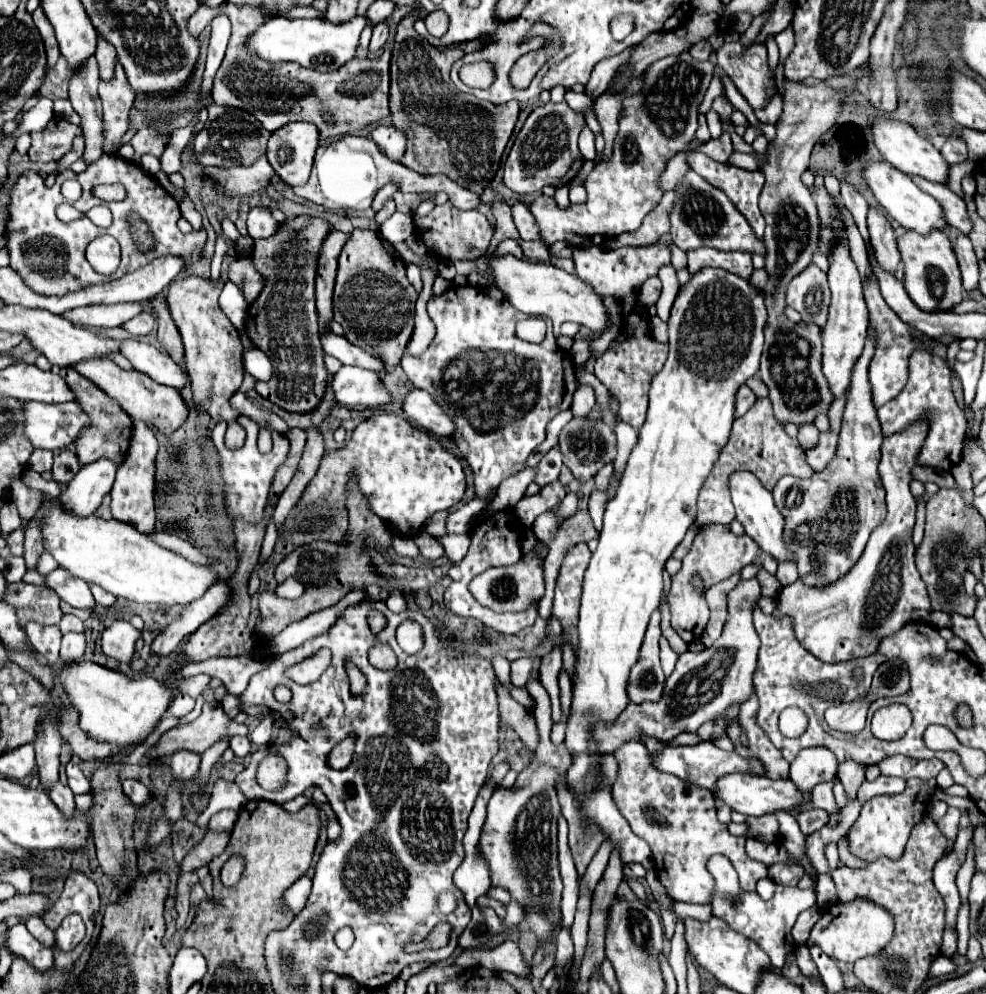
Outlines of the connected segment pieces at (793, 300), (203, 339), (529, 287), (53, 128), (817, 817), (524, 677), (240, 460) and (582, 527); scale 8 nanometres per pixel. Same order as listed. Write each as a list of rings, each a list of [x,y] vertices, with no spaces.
[[[814,263],[798,273],[786,289],[786,305],[794,307],[804,323],[814,323],[818,327],[826,325],[830,307],[830,289],[826,273]]]
[[[184,275],[170,285],[166,301],[184,341],[186,369],[192,381],[196,409],[204,409],[216,421],[232,421],[240,413],[230,407],[228,399],[232,393],[238,391],[242,383],[244,365],[242,365],[240,335],[218,305],[218,295],[222,291],[222,285],[224,283],[212,285],[202,277]]]
[[[494,251],[482,253],[478,259],[484,259],[488,263],[486,273],[472,271],[468,275],[468,283],[474,287],[496,287],[504,293],[504,297],[522,313],[530,317],[550,317],[554,323],[554,331],[564,321],[574,321],[580,325],[586,325],[588,329],[602,333],[608,327],[608,313],[602,303],[602,299],[594,293],[590,285],[586,285],[576,275],[566,273],[564,269],[552,265],[552,263],[538,263],[528,259],[518,259],[514,255],[496,255]]]
[[[54,117],[42,132],[32,132],[32,144],[28,157],[32,161],[58,161],[64,153],[72,149],[74,139],[82,135],[82,127],[66,121],[64,117]]]
[[[822,809],[802,811],[802,813],[798,813],[798,825],[804,835],[814,833],[814,831],[822,829],[822,825],[826,825],[826,811],[822,811]]]
[[[530,655],[530,657],[520,657],[516,661],[512,661],[512,679],[518,681],[518,685],[524,685],[530,677],[530,671],[532,671],[532,665],[534,661],[540,659],[540,655]]]
[[[244,415],[238,417],[238,423],[246,429],[246,443],[244,443],[242,449],[238,449],[238,451],[226,449],[224,439],[222,439],[222,423],[218,423],[214,427],[210,441],[212,441],[214,449],[220,455],[220,475],[224,479],[222,499],[224,499],[224,509],[226,509],[228,517],[230,519],[242,517],[246,523],[258,525],[258,523],[264,521],[264,509],[266,509],[266,503],[268,503],[268,497],[270,497],[270,487],[272,487],[272,481],[274,481],[274,475],[276,475],[278,467],[286,461],[286,455],[288,455],[288,449],[290,449],[290,441],[282,433],[272,433],[274,447],[272,447],[270,453],[262,455],[256,449],[258,425],[250,417],[244,417]]]
[[[578,509],[574,515],[570,515],[570,517],[564,519],[562,523],[558,523],[558,515],[556,515],[554,511],[546,511],[546,513],[542,513],[542,515],[534,521],[534,529],[536,529],[538,539],[544,541],[544,543],[548,543],[548,547],[550,547],[550,553],[548,553],[548,557],[546,557],[546,561],[544,561],[544,569],[546,569],[546,593],[544,593],[544,597],[542,597],[538,603],[538,615],[540,615],[542,619],[548,619],[548,617],[552,615],[556,575],[558,575],[558,569],[560,569],[560,563],[562,563],[562,559],[564,559],[566,549],[568,549],[570,545],[580,543],[580,541],[588,543],[590,539],[598,539],[598,531],[596,531],[594,525],[592,525],[590,513],[588,513],[588,511],[582,511],[582,509]]]

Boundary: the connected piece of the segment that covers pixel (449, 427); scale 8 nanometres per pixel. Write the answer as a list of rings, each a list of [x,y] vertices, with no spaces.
[[[412,389],[402,403],[402,411],[418,427],[436,435],[450,435],[454,431],[452,419],[438,407],[438,403],[422,389]]]

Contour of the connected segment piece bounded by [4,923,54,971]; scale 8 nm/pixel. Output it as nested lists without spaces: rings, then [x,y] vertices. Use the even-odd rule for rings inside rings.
[[[18,923],[18,925],[6,929],[4,945],[12,953],[28,959],[28,963],[34,965],[38,971],[50,969],[50,965],[54,963],[54,949],[46,947],[38,939],[34,939],[24,923]]]

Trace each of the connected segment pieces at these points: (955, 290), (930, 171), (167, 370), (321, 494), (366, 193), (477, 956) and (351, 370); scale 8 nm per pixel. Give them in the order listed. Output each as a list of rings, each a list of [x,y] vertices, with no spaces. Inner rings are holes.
[[[904,231],[898,237],[898,249],[904,263],[904,287],[922,311],[930,313],[934,309],[950,309],[964,299],[956,255],[952,251],[952,243],[942,231],[930,231],[930,235]]]
[[[874,117],[872,135],[874,135],[874,145],[878,147],[880,155],[890,165],[894,165],[896,169],[904,171],[906,175],[920,175],[920,177],[936,181],[936,183],[944,183],[946,181],[948,165],[946,165],[944,157],[940,155],[940,151],[932,143],[922,139],[912,125],[908,125],[904,121],[888,119],[888,117]]]
[[[124,339],[120,353],[132,363],[136,371],[150,375],[160,385],[168,385],[174,389],[182,389],[186,385],[186,375],[182,367],[174,363],[166,353],[158,351],[156,347],[144,341]]]
[[[392,413],[364,419],[344,447],[328,451],[328,457],[322,457],[316,475],[306,485],[300,503],[312,505],[322,499],[328,505],[346,505],[346,487],[352,477],[370,511],[402,537],[416,535],[434,513],[456,505],[466,491],[466,473],[460,459],[440,447],[430,433]]]
[[[346,135],[330,145],[318,147],[310,181],[304,187],[292,187],[292,189],[296,195],[310,199],[318,205],[324,205],[326,209],[346,209],[348,211],[348,209],[368,209],[372,205],[372,199],[378,193],[378,189],[382,189],[388,183],[394,183],[398,187],[398,191],[402,191],[402,193],[444,191],[448,195],[448,201],[458,209],[478,209],[482,205],[482,199],[478,195],[456,185],[446,175],[414,173],[406,165],[394,163],[386,155],[382,155],[372,139],[358,137],[358,135]]]
[[[504,941],[494,949],[464,949],[452,961],[458,967],[486,967],[492,971],[510,971],[522,977],[532,975],[532,967],[522,959],[522,953],[514,941]]]
[[[342,365],[342,369],[332,379],[334,397],[342,405],[366,405],[378,407],[390,401],[390,393],[382,387],[374,371],[362,367]]]

